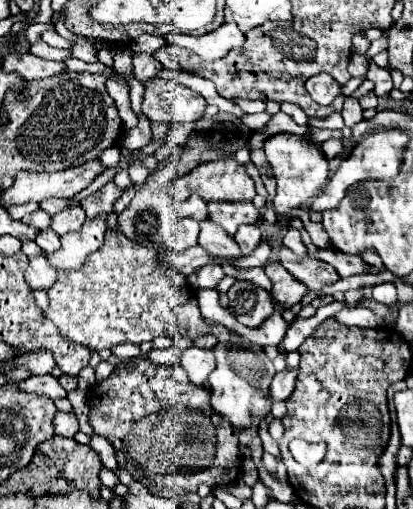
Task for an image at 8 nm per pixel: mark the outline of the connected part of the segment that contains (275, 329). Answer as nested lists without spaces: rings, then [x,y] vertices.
[[[223,309],[223,317],[221,317],[221,323],[227,325],[229,329],[233,329],[239,337],[251,341],[253,345],[259,345],[259,347],[267,347],[267,345],[279,345],[281,339],[285,337],[285,331],[287,331],[287,321],[283,321],[281,313],[275,311],[261,327],[245,327],[241,325],[229,311]]]

